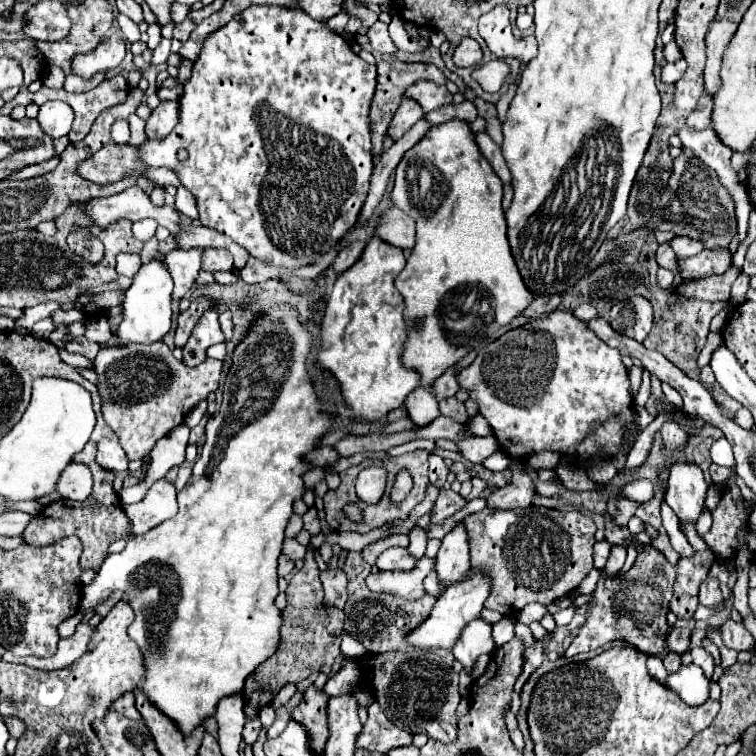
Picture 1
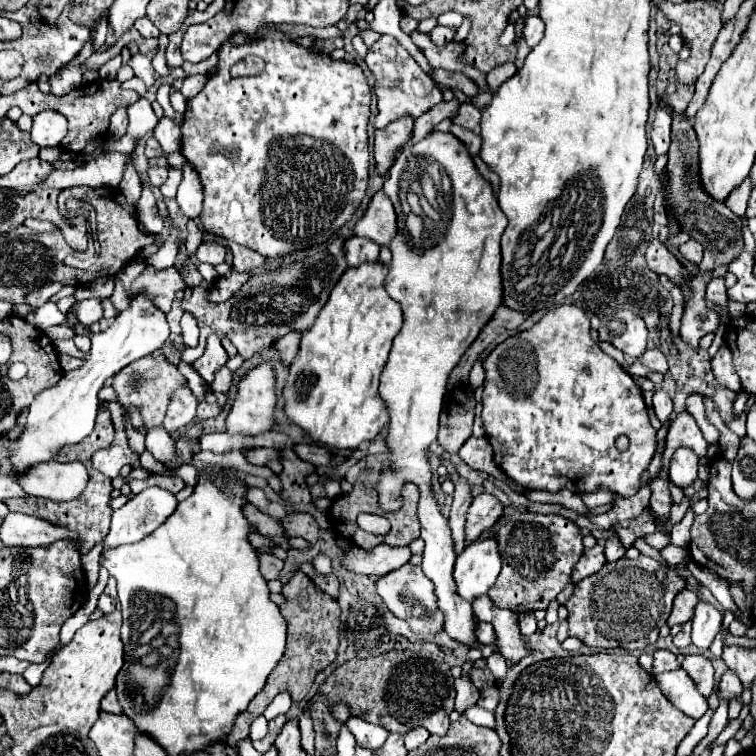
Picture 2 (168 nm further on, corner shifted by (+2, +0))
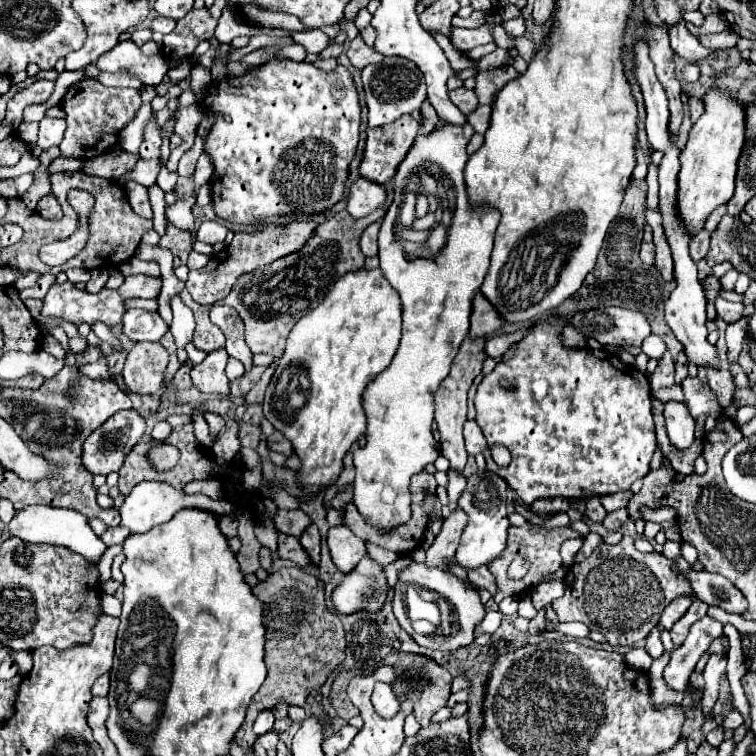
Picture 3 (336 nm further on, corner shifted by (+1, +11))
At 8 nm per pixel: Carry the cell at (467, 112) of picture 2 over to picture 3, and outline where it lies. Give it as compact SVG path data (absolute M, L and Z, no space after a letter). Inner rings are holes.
M479 106L473 112L473 116L467 118L467 122L473 126L473 130L477 134L485 134L489 128L489 122L491 122L491 106Z

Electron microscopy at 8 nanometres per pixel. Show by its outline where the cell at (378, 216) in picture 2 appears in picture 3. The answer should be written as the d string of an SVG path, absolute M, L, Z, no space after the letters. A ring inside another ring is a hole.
M357 178L349 188L347 198L347 212L353 218L363 218L373 208L377 208L385 200L385 186L377 186L375 182L369 182L365 178Z

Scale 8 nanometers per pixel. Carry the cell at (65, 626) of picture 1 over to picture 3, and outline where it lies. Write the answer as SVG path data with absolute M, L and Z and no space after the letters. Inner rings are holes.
M101 592L101 609L105 614L119 617L122 612L122 603L115 596Z

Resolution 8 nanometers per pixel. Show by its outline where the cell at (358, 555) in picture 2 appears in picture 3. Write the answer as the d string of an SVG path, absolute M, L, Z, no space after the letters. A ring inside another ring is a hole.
M337 526L337 528L329 528L329 536L327 536L327 544L331 550L331 558L335 562L335 566L341 572L351 572L351 568L355 568L357 560L363 558L365 554L365 544L361 538L357 538L349 528L345 526Z

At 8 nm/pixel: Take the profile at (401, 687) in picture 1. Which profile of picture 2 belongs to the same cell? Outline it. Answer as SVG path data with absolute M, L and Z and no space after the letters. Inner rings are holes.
M386 651L370 659L354 657L324 679L320 693L330 701L346 701L354 717L400 735L406 735L414 727L426 727L434 735L446 735L448 717L454 711L456 699L450 665L438 655L422 651Z

